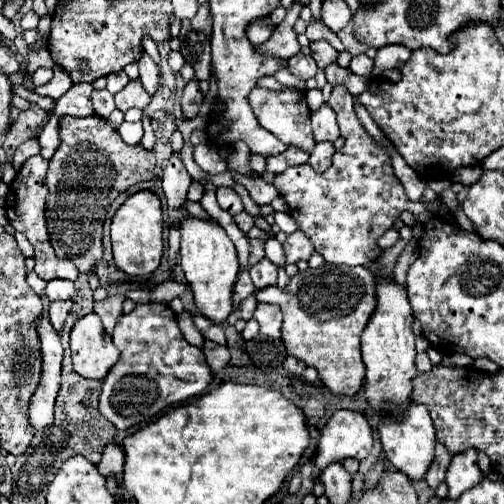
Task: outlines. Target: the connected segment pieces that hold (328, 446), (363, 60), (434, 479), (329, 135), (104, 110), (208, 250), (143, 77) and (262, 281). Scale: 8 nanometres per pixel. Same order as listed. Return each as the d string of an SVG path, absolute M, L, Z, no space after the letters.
M338 410L324 426L316 456L312 478L318 480L324 468L332 462L342 462L346 458L366 458L372 450L374 438L368 418L360 412Z
M360 54L360 56L354 56L352 58L352 62L350 62L350 70L354 72L354 74L362 74L362 76L368 76L368 74L372 74L372 60L366 56L366 54Z
M440 442L436 444L436 458L428 470L428 476L426 476L426 482L430 488L438 488L438 484L444 482L444 474L448 470L448 462L450 462L452 454L448 454L448 450L444 450L444 446L440 446Z
M328 104L312 114L312 132L316 142L336 142L340 138L336 114Z
M94 90L92 104L94 104L96 114L100 114L102 118L108 118L110 112L114 110L114 96L108 90Z
M186 218L182 226L182 242L180 242L180 264L184 270L184 276L188 280L188 286L194 294L194 302L202 316L212 320L214 324L224 324L226 318L232 314L232 292L234 284L238 280L240 264L236 256L236 248L224 228L220 228L216 222L204 222L198 218Z
M142 54L142 58L138 60L138 68L140 68L140 82L144 84L144 90L148 90L148 94L156 94L158 66L154 64L154 60L148 54Z
M262 258L256 266L250 268L250 278L252 278L256 290L276 286L276 274L278 274L278 268L266 258Z

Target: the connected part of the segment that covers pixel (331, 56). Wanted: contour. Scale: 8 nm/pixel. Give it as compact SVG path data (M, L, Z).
M326 40L312 42L312 44L310 44L310 50L312 50L312 52L310 52L312 58L316 60L316 64L318 64L320 68L326 68L326 66L334 64L336 58L338 58L338 52L336 52Z

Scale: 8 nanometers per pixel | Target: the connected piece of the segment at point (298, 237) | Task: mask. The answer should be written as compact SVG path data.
M298 230L286 238L284 252L286 252L288 264L296 264L298 260L308 260L314 254L314 244L302 230Z

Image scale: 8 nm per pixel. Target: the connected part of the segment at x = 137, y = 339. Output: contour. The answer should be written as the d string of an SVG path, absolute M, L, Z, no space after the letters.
M138 304L130 314L122 314L112 340L122 354L102 382L98 410L118 430L152 422L164 408L202 394L212 382L202 350L182 338L176 316L166 304Z

